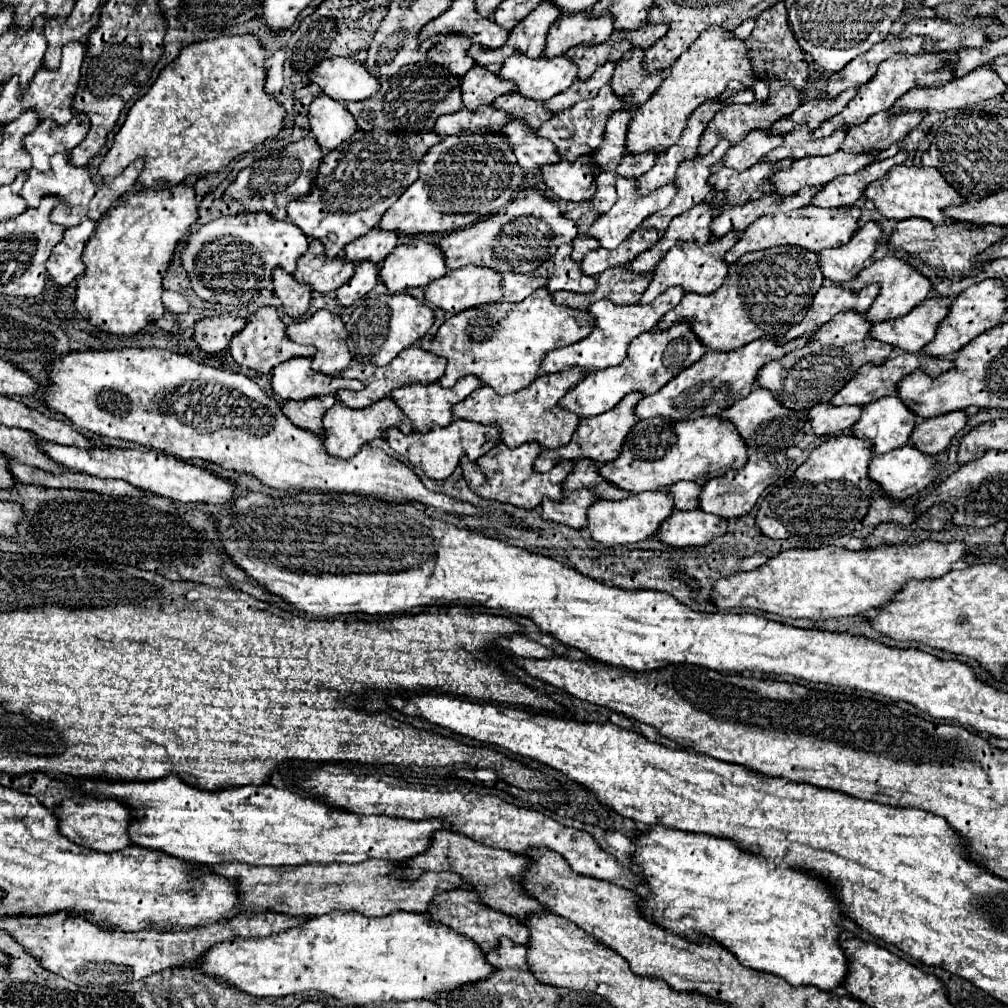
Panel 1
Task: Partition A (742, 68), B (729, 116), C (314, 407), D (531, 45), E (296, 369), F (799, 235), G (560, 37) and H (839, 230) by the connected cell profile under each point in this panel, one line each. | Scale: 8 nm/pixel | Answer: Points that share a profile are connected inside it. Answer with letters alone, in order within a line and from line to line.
A
B
C
D
E
F H
G

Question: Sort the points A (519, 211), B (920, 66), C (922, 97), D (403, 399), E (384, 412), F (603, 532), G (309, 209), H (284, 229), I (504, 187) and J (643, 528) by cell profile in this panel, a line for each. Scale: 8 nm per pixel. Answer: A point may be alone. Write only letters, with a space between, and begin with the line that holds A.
A
B
C
D
E
F J
G
H
I

